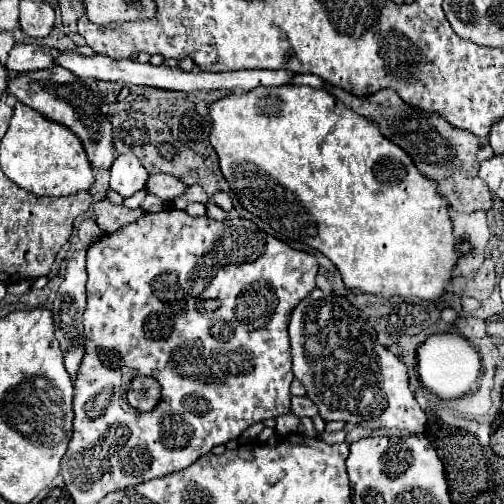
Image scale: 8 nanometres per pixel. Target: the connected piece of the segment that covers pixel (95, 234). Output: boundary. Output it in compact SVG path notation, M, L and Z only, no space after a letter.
M84 220L78 228L78 238L86 244L86 246L92 246L96 240L100 240L102 232L98 228L98 224L94 220Z

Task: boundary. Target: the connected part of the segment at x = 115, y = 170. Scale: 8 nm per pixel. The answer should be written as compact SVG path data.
M120 154L110 168L110 188L122 196L132 196L146 184L148 172L134 154Z

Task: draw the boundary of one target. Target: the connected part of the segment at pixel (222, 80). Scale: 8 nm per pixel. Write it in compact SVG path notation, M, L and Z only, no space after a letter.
M64 52L56 58L56 64L62 68L74 72L80 78L96 78L96 80L110 80L120 84L140 84L140 86L152 86L152 88L164 88L164 90L216 90L216 88L244 88L252 90L256 86L284 86L290 84L292 72L290 70L240 70L240 72L226 72L226 74L208 74L208 72L182 72L180 68L168 68L168 66L152 66L152 64L140 64L138 60L112 60L108 56L96 54L92 58L82 56L78 52Z

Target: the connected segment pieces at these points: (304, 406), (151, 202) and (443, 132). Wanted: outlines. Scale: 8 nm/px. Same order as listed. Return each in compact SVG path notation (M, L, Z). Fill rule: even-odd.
M292 396L292 412L302 418L302 416L316 416L318 406L308 398L308 396Z
M148 194L146 200L142 202L142 208L144 208L144 212L162 212L162 210L166 208L166 204L164 204L160 198Z
M328 82L324 86L332 96L336 96L348 108L378 122L382 134L386 138L390 138L394 144L398 144L400 148L404 148L412 156L416 168L424 176L438 182L440 194L448 198L452 208L456 208L460 212L492 208L492 194L490 194L488 186L478 178L480 162L494 156L488 138L480 138L480 136L472 134L470 130L456 128L456 126L448 124L444 118L440 118L438 114L428 114L428 112L416 110L416 108L404 104L402 98L394 90L378 90L372 96L358 98L358 96L354 96L346 90L340 90L338 86L332 86Z

